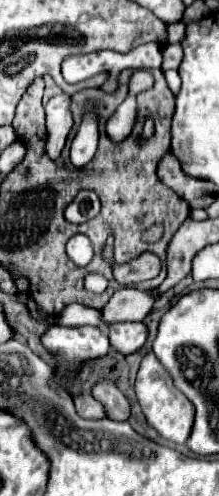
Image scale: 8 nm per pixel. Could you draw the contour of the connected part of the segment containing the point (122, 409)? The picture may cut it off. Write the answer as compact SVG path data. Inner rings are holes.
M103 379L93 385L91 393L93 393L93 397L97 397L105 405L109 419L127 421L131 417L131 405L115 381Z

